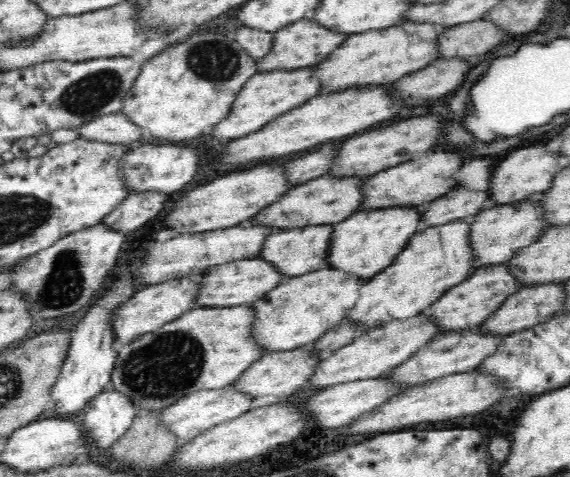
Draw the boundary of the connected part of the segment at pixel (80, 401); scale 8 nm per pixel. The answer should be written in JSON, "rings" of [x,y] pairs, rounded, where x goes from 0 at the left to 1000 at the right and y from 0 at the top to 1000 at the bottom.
{"rings":[[[219,581],[200,595],[189,616],[168,631],[149,665],[135,679],[133,692],[125,696],[125,719],[107,782],[95,803],[86,834],[95,839],[100,876],[130,881],[130,872],[140,868],[168,834],[172,834],[188,805],[195,801],[196,778],[204,740],[196,736],[196,690],[189,677],[189,662],[196,660],[204,646],[216,637],[239,604],[232,602],[232,589]]]}

